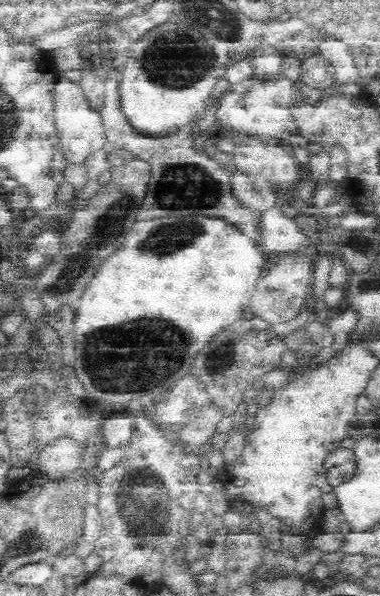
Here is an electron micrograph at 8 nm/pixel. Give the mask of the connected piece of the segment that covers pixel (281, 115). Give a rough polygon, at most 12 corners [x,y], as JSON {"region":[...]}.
{"region":[[253,75],[219,101],[224,129],[286,145],[293,81]]}

